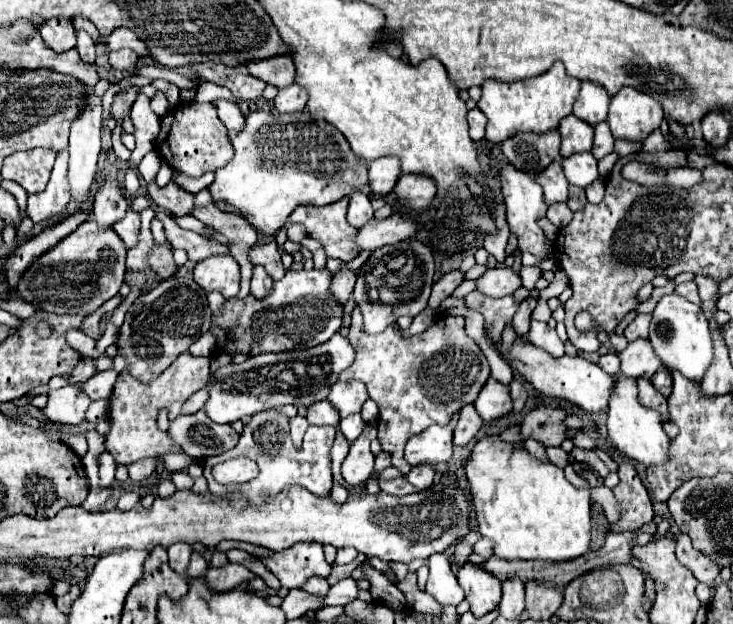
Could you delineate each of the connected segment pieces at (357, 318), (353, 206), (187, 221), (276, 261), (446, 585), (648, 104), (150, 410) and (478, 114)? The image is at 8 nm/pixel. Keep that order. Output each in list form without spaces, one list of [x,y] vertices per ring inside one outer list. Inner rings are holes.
[[[354,309],[348,339],[352,339],[356,359],[338,375],[338,379],[356,379],[368,387],[370,399],[376,401],[379,409],[376,429],[382,451],[390,453],[392,467],[406,475],[410,469],[404,461],[406,441],[434,423],[448,425],[454,413],[464,405],[474,403],[490,377],[490,367],[480,347],[466,335],[464,317],[440,315],[432,327],[414,337],[404,337],[396,323],[382,333],[368,335],[364,333],[362,323],[360,309]]]
[[[354,191],[350,197],[350,207],[348,207],[348,223],[360,229],[364,223],[372,219],[372,215],[374,215],[374,209],[370,205],[368,195],[362,191]]]
[[[170,215],[176,223],[178,223],[178,227],[182,227],[182,229],[190,229],[190,231],[196,231],[196,233],[204,233],[204,223],[200,223],[198,219],[194,219],[194,217],[176,217],[176,215]]]
[[[268,243],[268,245],[258,245],[258,247],[252,247],[248,251],[248,257],[254,265],[262,265],[266,269],[266,273],[278,281],[286,275],[286,269],[282,267],[282,261],[280,261],[280,253],[278,253],[278,245],[276,243]]]
[[[432,555],[428,557],[428,583],[426,593],[430,593],[442,605],[458,605],[464,599],[464,589],[460,587],[456,575],[452,573],[452,561],[448,555]]]
[[[624,87],[610,101],[608,125],[616,139],[644,141],[664,119],[662,107],[650,95]]]
[[[188,351],[178,355],[176,361],[152,383],[144,385],[136,381],[128,371],[118,375],[114,393],[110,397],[110,423],[112,429],[106,435],[106,451],[112,453],[116,461],[140,461],[146,457],[158,457],[166,453],[182,453],[180,446],[171,441],[167,432],[156,425],[158,409],[180,409],[184,401],[206,385],[210,375],[210,359],[208,357],[192,357]]]
[[[472,109],[468,111],[468,123],[470,123],[470,137],[474,141],[480,141],[486,131],[486,115],[478,109]]]

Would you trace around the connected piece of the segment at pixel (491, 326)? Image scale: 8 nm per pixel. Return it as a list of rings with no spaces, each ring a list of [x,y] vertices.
[[[472,291],[464,299],[466,299],[468,307],[472,307],[473,310],[480,311],[484,315],[488,335],[494,341],[500,339],[506,323],[512,321],[512,317],[514,317],[514,313],[518,309],[518,305],[514,303],[512,295],[494,298],[482,295],[480,291]]]

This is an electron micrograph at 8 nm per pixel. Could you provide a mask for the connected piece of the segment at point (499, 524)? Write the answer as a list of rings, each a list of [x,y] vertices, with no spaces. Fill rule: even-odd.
[[[498,435],[482,437],[466,463],[466,477],[478,515],[480,535],[494,541],[494,555],[500,559],[542,559],[542,561],[568,561],[586,555],[590,549],[590,491],[598,485],[596,477],[590,487],[578,489],[550,461],[540,461],[524,447],[502,441]]]

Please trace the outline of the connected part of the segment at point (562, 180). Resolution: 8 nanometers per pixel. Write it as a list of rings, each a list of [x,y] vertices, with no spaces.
[[[560,159],[552,161],[546,167],[546,171],[536,177],[536,181],[542,185],[542,189],[544,189],[544,201],[548,205],[566,203],[566,199],[568,199],[568,179],[564,177]]]

